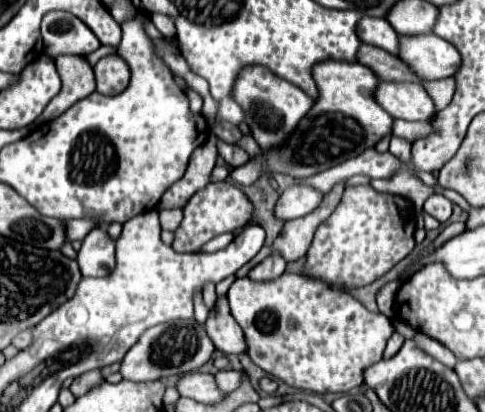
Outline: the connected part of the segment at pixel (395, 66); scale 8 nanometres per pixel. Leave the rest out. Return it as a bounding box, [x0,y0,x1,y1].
[357,45,419,81]

